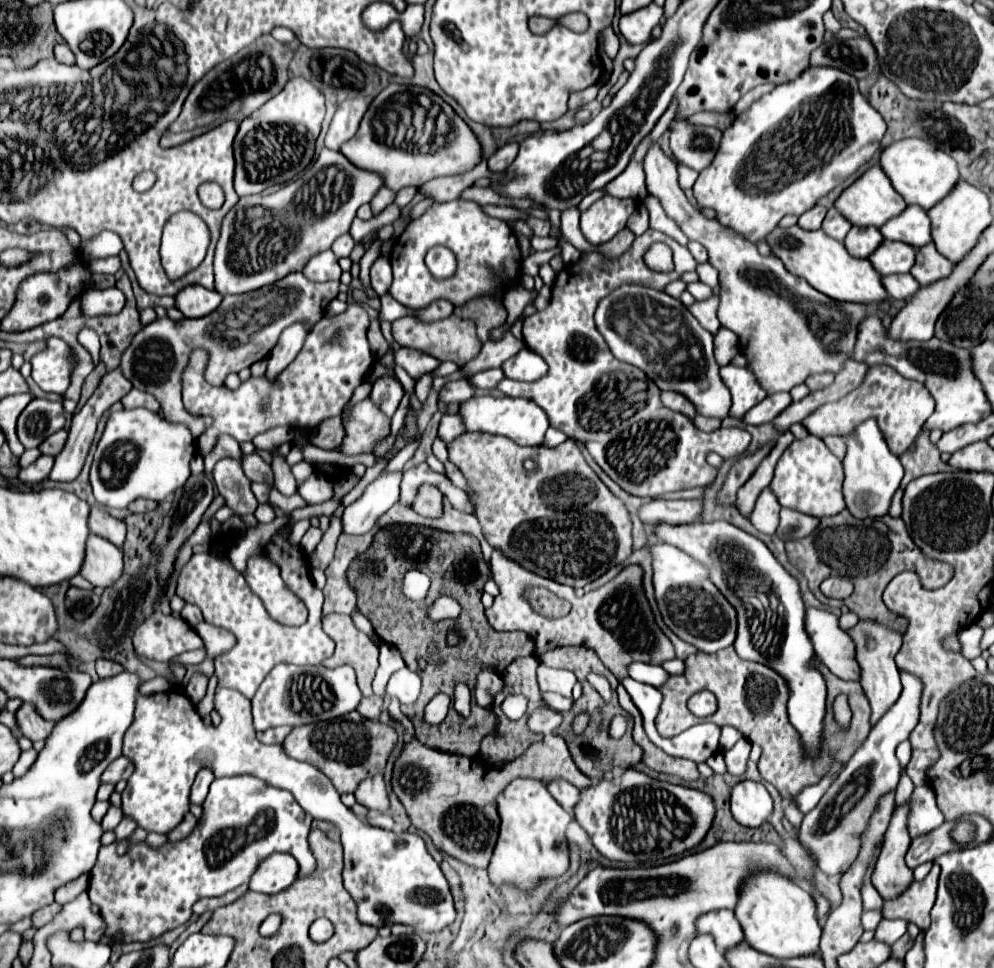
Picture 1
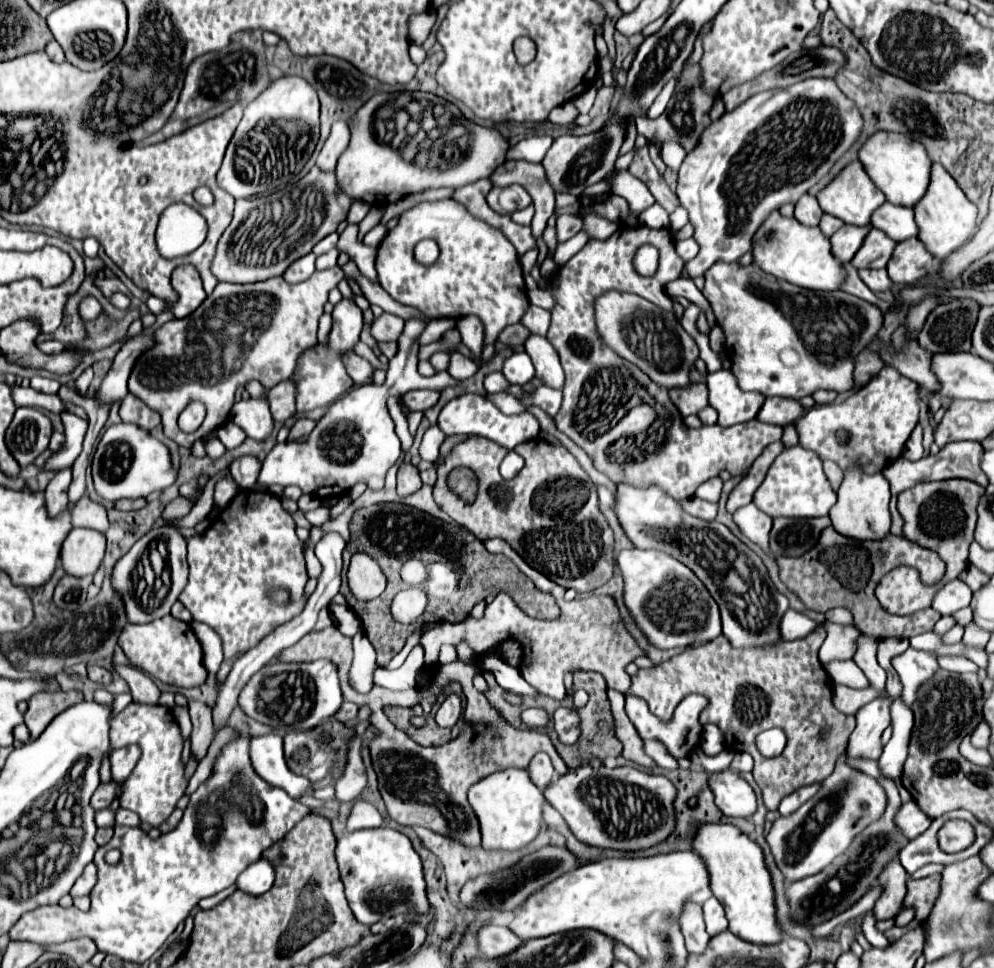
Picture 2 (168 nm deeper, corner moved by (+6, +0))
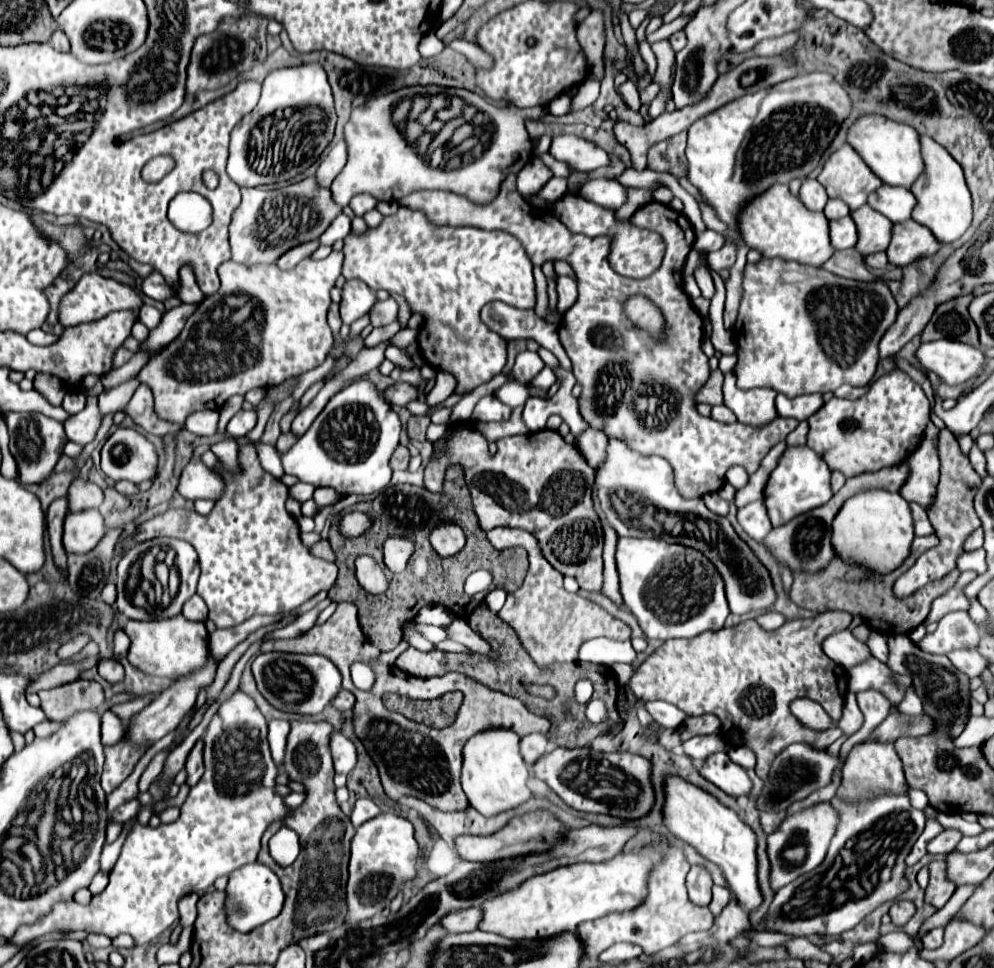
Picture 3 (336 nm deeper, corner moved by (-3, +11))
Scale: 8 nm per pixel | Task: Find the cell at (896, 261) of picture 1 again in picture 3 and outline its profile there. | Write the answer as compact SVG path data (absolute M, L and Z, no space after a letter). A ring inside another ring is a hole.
M863 205L857 211L851 211L851 217L857 223L859 241L855 249L861 251L861 255L871 255L887 249L891 241L891 229L893 229L893 223L887 217L883 217L881 213L875 213L875 209L871 209L869 205Z

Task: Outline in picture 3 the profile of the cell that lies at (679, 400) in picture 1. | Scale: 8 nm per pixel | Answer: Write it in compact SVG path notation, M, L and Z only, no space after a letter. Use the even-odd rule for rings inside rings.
M719 369L711 371L707 383L695 393L695 401L697 403L709 403L709 405L721 405L723 403L721 385L723 385L723 373Z

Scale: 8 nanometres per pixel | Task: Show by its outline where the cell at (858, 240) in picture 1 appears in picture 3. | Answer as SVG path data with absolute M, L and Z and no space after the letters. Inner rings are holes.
M851 215L839 219L839 221L831 221L831 245L833 249L849 249L855 245L857 241L857 225L853 221Z

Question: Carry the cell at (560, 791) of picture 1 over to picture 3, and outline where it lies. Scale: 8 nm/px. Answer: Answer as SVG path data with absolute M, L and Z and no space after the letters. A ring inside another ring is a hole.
M531 733L521 739L521 755L529 767L533 767L535 761L539 761L539 757L549 751L549 747L549 739L541 733Z

